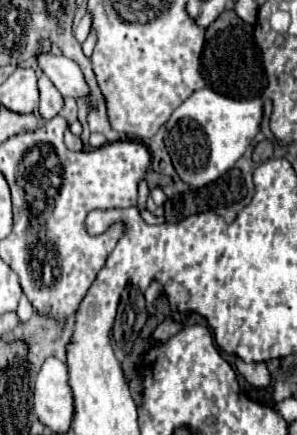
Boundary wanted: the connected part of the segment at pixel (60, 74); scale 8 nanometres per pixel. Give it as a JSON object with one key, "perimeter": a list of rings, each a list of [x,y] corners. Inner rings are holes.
{"perimeter":[[[41,52],[37,56],[39,68],[51,78],[51,82],[57,86],[57,90],[63,96],[85,96],[89,92],[87,82],[83,78],[81,68],[67,56],[53,56],[51,52]]]}

